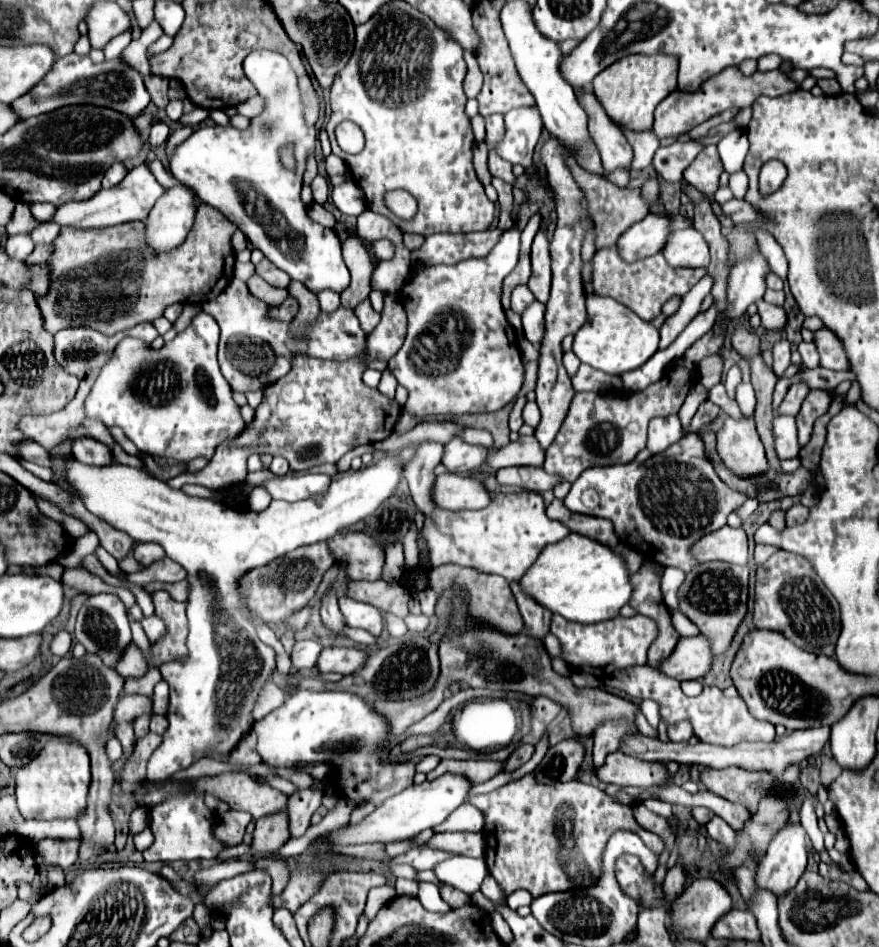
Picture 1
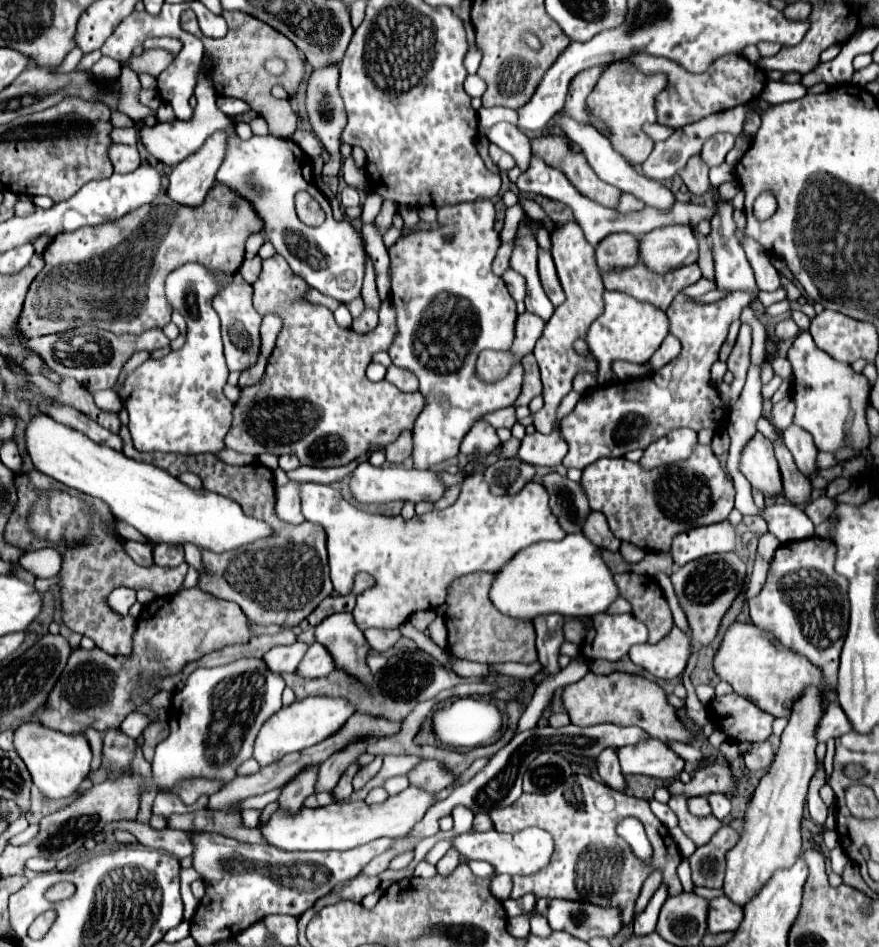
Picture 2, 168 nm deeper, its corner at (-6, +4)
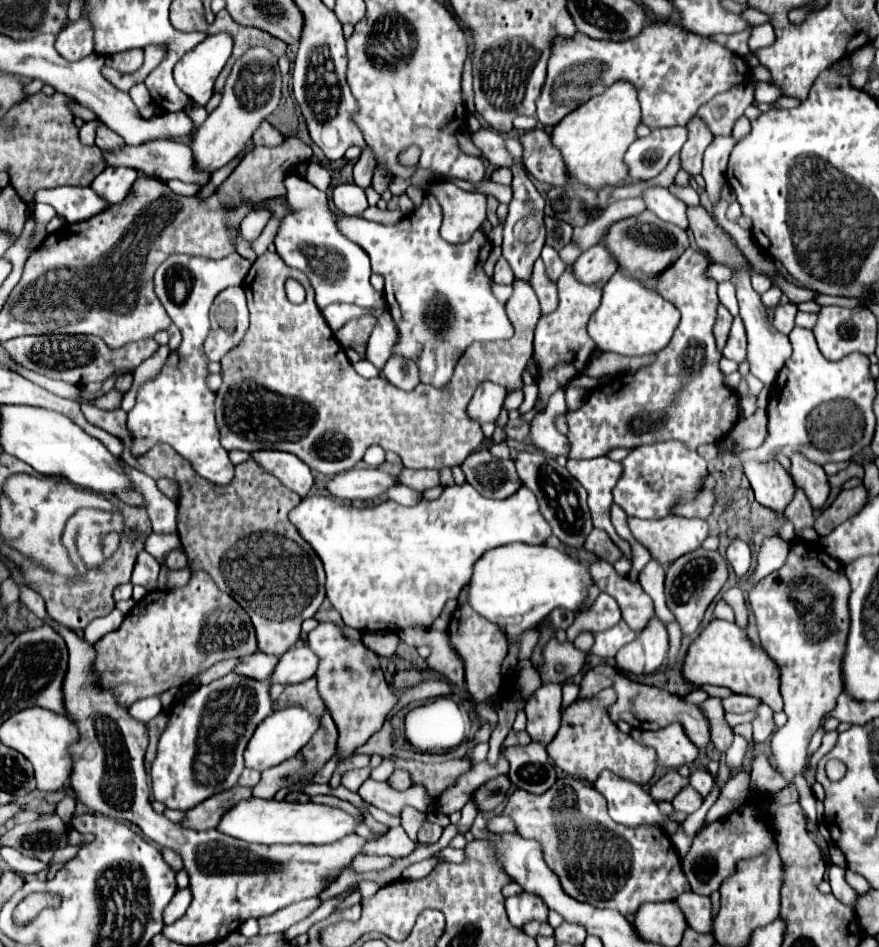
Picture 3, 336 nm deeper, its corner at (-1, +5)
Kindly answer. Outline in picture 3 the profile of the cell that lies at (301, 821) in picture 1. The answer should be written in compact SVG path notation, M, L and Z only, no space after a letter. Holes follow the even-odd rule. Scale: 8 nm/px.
M321 622L315 630L309 632L307 640L311 650L319 658L315 674L317 690L339 728L337 750L341 752L341 758L345 758L353 754L355 748L363 746L383 726L385 718L397 704L397 696L391 692L383 676L379 656L365 648L361 642L353 644L343 638L341 630L335 624Z

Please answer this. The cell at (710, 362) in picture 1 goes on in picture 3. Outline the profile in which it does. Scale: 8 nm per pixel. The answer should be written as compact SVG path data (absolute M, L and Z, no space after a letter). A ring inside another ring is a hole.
M719 306L717 308L717 322L715 322L715 328L713 328L713 334L715 334L719 350L723 350L725 342L727 342L727 334L729 334L731 322L733 322L733 316L729 314L729 310L725 306Z

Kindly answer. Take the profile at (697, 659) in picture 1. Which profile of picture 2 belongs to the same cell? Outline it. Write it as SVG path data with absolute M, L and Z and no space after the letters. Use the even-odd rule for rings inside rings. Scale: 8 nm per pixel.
M674 627L660 643L634 645L630 649L632 663L650 671L658 679L676 679L684 673L692 653L692 637Z

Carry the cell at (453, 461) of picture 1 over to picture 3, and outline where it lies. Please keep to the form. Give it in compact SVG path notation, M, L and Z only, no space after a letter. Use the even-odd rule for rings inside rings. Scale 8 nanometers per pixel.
M489 380L479 384L479 388L475 390L475 396L469 402L469 418L477 420L479 424L483 422L495 422L501 406L505 400L505 388L499 384L491 384Z

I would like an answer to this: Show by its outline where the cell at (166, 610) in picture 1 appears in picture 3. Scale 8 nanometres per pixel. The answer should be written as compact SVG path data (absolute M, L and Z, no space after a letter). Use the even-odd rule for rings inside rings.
M191 572L191 580L183 588L173 590L153 590L125 616L119 630L113 630L95 642L97 662L95 668L101 682L115 690L117 702L129 706L139 698L157 696L169 688L179 688L191 682L195 676L203 674L207 668L227 658L241 658L257 652L255 628L247 612L225 592L215 588L215 582L207 572Z

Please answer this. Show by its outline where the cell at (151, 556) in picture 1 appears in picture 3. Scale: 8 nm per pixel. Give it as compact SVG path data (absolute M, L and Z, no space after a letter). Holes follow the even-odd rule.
M175 550L171 554L167 554L165 558L165 564L169 570L181 570L181 568L187 568L187 556L181 552L181 550Z

